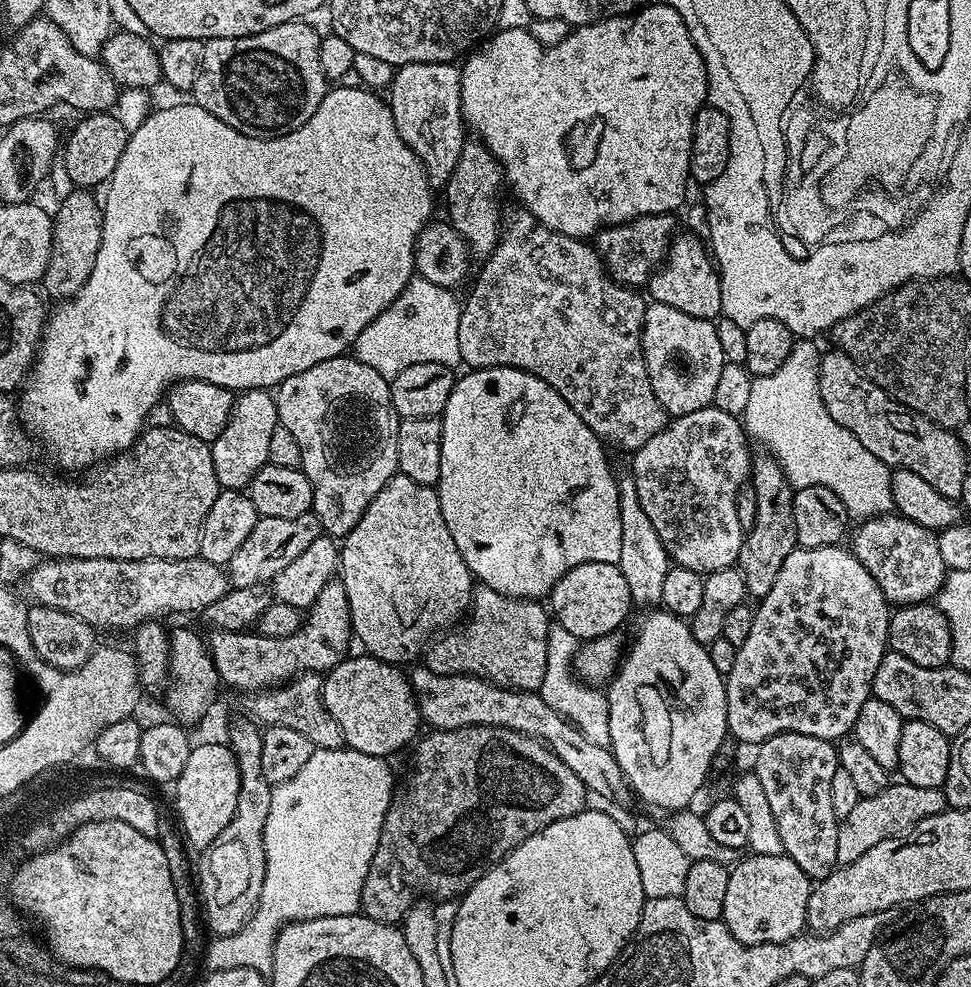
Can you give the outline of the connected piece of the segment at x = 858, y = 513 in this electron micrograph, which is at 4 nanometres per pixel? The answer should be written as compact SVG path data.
M797 339L790 358L774 374L753 379L742 423L753 441L761 440L768 447L765 449L782 466L793 489L826 486L826 490L834 490L856 522L891 513L892 472L888 465L874 458L850 430L834 422L823 404L819 393L821 355L814 341Z

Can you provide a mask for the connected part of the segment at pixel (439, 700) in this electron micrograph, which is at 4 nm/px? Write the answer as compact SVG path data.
M422 664L409 671L412 691L416 696L421 719L433 729L460 729L470 725L494 725L497 728L514 729L543 741L574 771L584 787L594 794L602 794L611 800L627 801L630 796L628 779L622 774L617 759L609 747L590 742L568 719L547 706L539 693L498 687L476 676L438 675Z

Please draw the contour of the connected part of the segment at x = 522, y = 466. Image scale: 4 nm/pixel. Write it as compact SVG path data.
M477 368L475 370L465 371L465 376L461 375L457 379L454 390L450 394L450 398L446 402L442 413L440 425L442 426L442 474L440 475L440 483L438 491L440 493L440 505L442 506L442 518L446 518L446 530L450 530L450 538L454 538L454 546L458 546L458 554L462 554L462 558L466 562L466 566L472 571L473 577L479 583L490 586L490 590L498 590L498 594L506 594L507 596L516 596L519 600L540 600L547 597L551 593L552 588L560 579L563 578L570 570L574 570L574 566L582 566L586 562L606 562L607 564L619 564L622 558L622 517L618 514L618 476L612 473L612 464L608 461L606 445L600 437L594 434L594 430L590 426L586 426L586 422L582 422L582 418L578 418L574 414L574 410L568 408L565 400L562 400L556 392L552 391L550 385L542 382L542 378L538 378L529 372L523 372L517 368Z

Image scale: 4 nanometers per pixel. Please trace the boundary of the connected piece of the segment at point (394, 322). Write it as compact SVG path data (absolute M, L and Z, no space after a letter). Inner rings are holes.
M419 278L409 280L402 294L358 334L354 345L356 359L389 378L402 374L406 366L418 366L418 362L438 362L455 369L461 363L458 322L462 307L456 295L453 289L434 286L434 282Z

